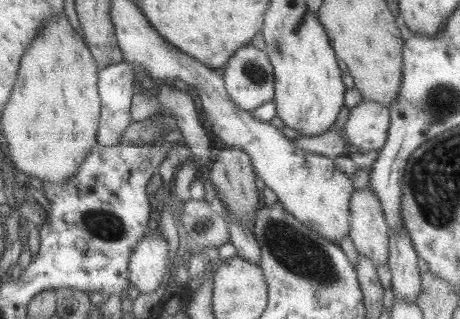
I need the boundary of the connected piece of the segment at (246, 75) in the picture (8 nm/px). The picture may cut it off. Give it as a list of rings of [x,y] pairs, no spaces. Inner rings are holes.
[[[250,43],[229,57],[222,77],[228,97],[242,110],[252,111],[273,99],[272,64],[264,50]]]

